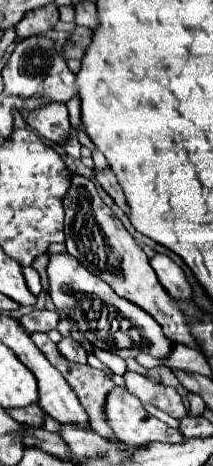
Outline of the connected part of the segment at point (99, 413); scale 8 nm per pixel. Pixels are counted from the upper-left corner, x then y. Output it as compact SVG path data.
M33 332L31 340L45 354L45 358L63 374L63 378L69 382L69 386L77 394L81 406L85 408L91 426L101 436L115 440L111 428L107 428L107 422L103 420L103 396L113 388L111 378L103 370L97 370L89 364L75 364L75 362L69 362L67 358L63 358L59 354L57 346L43 332Z

